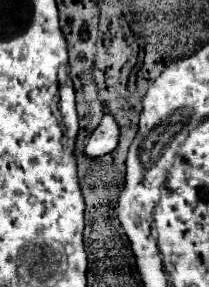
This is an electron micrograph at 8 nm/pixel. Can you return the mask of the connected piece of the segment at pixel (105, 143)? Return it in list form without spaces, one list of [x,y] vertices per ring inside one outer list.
[[[104,115],[102,123],[96,127],[96,131],[88,137],[84,145],[84,151],[82,151],[84,157],[98,159],[98,157],[112,153],[118,145],[118,135],[120,135],[120,129],[116,121],[112,119],[112,115]]]

